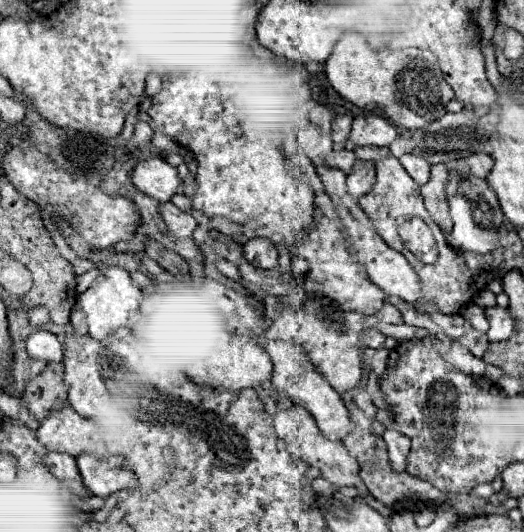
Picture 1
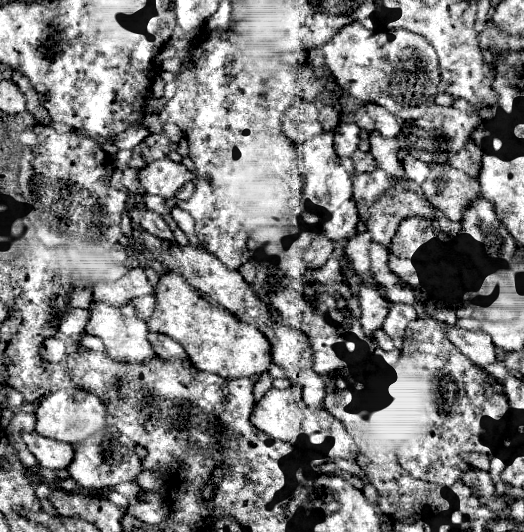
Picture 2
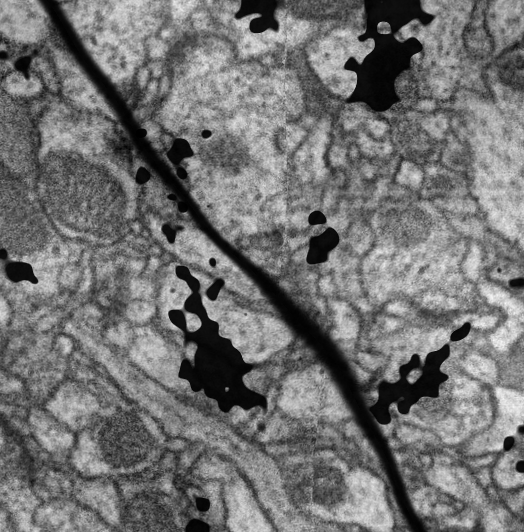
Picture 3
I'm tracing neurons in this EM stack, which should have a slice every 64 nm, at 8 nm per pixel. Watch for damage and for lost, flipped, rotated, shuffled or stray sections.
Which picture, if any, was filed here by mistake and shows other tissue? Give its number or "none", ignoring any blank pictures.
none

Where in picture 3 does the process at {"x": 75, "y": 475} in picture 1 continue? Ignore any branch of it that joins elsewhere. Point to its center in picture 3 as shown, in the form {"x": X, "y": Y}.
{"x": 56, "y": 438}

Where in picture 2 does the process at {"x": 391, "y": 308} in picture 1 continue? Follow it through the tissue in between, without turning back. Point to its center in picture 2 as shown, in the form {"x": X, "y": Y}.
{"x": 375, "y": 308}

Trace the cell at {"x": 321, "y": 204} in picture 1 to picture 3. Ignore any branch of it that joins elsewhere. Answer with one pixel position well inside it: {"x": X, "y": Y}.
{"x": 290, "y": 140}

